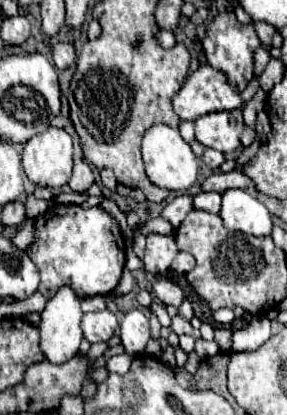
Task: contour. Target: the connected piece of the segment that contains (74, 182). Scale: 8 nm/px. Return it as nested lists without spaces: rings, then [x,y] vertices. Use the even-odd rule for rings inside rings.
[[[74,160],[74,170],[72,176],[68,180],[70,190],[74,192],[86,192],[94,182],[94,174],[90,170],[90,166],[84,160]]]

